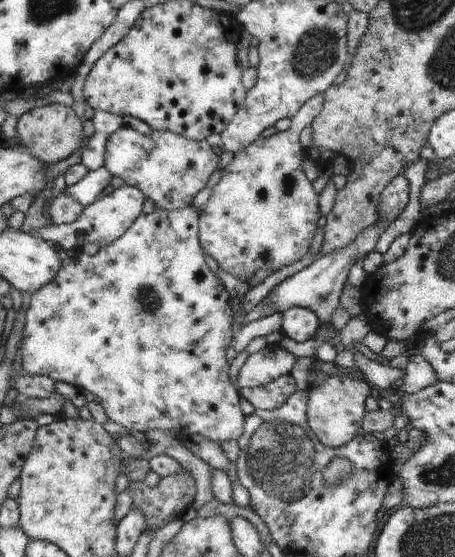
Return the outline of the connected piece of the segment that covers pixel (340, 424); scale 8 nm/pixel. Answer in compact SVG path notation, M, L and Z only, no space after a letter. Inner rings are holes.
M327 377L327 379L308 388L308 401L306 408L306 417L310 429L315 437L329 448L337 448L348 445L349 441L362 429L363 417L367 412L364 408L366 397L370 395L372 387L366 381L353 381L349 378Z

